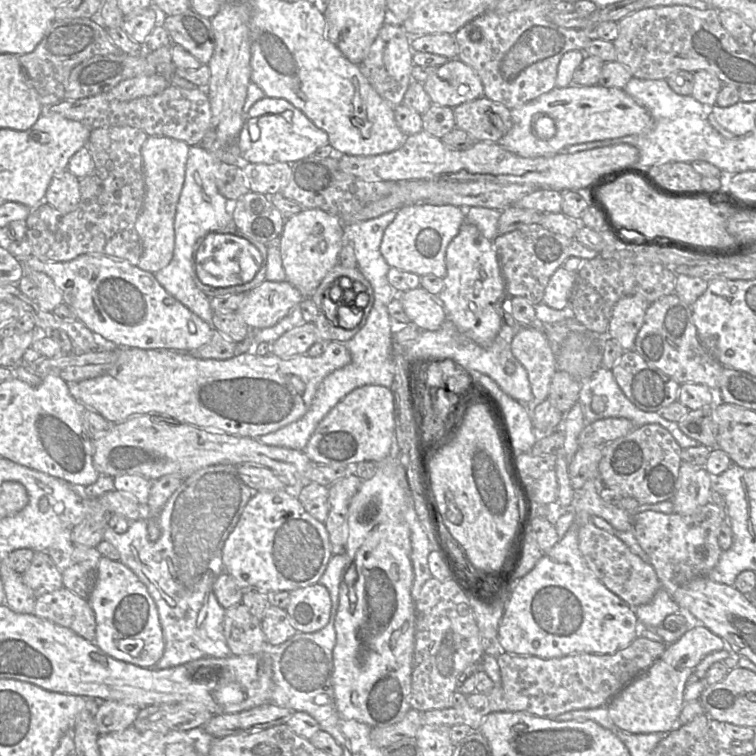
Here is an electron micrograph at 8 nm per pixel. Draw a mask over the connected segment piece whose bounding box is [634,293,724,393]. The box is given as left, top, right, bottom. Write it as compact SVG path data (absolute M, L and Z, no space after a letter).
M676 293L662 296L649 305L636 336L634 350L648 365L658 368L679 384L703 384L715 393L718 391L724 367L700 341L692 321L691 306Z

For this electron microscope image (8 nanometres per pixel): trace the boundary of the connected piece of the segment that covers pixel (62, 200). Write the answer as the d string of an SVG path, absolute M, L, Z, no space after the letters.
M67 169L55 176L47 188L44 202L61 213L73 212L80 202L79 178Z

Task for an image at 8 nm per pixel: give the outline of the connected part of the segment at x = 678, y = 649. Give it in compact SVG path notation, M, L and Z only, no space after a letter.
M705 626L688 630L679 640L668 644L664 654L646 671L626 685L608 703L613 723L633 734L669 733L676 728L684 705L684 691L690 675L699 662L712 652L726 648L726 642Z

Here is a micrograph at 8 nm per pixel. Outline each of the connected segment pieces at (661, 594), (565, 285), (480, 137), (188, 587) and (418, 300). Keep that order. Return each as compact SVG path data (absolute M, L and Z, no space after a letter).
M663 588L655 593L649 603L630 608L635 612L640 623L639 636L659 643L664 643L664 640L655 633L655 628L660 626L667 616L681 610L671 595Z
M559 267L545 288L542 303L556 310L562 310L570 305L576 274L576 272L568 271L564 267Z
M482 96L453 108L455 124L475 141L498 142L512 128L511 110Z
M212 465L184 478L167 500L159 515L160 537L156 541L149 540L145 519L130 522L127 531L122 534L116 533L109 526L106 527L104 540L118 550L119 561L130 568L145 584L157 607L164 638L164 653L154 669L167 669L204 657L226 658L231 655L223 634L225 609L219 604L213 592L213 583L224 571L222 561L224 543L253 495L254 491L241 480L237 466Z
M422 287L398 294L410 322L422 331L436 331L447 319L447 313L438 301Z

